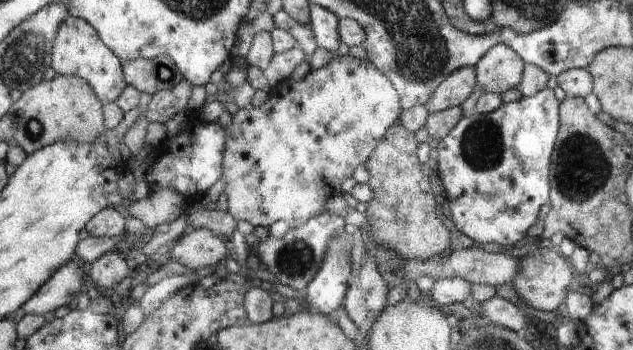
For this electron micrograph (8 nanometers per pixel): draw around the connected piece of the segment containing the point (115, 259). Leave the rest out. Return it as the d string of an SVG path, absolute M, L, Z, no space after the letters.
M118 250L108 252L106 256L99 258L91 266L91 278L96 280L102 288L114 289L126 276L128 276L128 266L126 260L118 254Z

